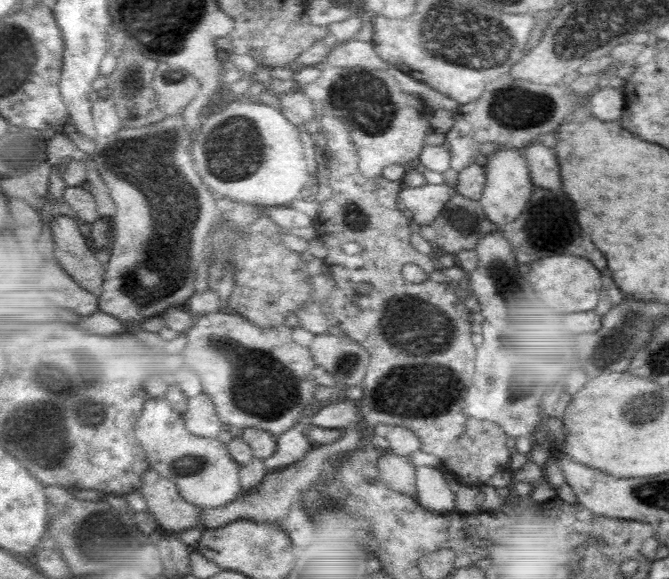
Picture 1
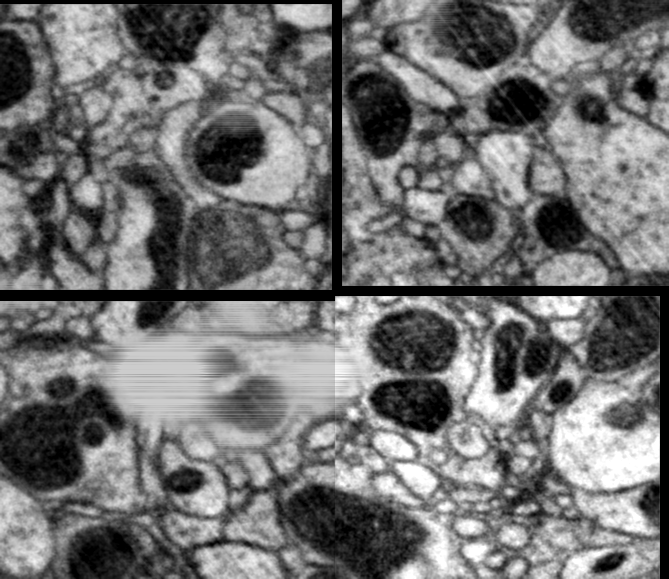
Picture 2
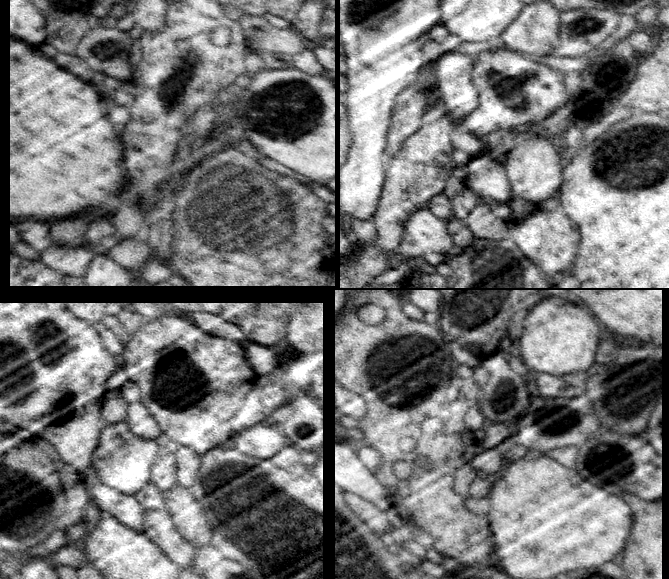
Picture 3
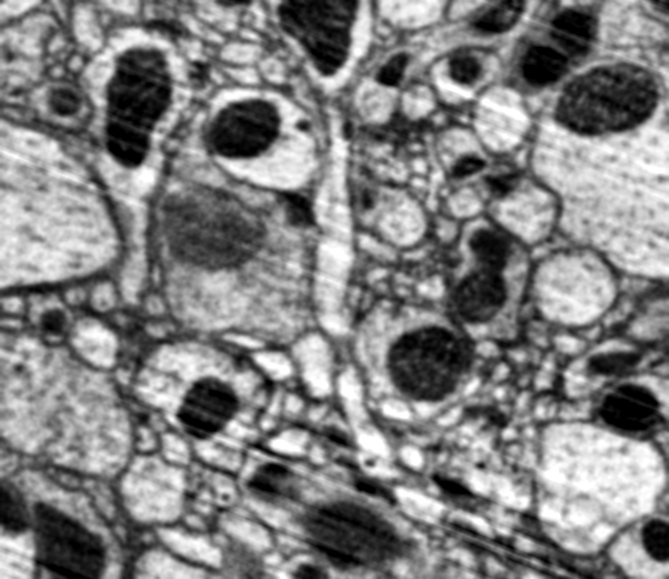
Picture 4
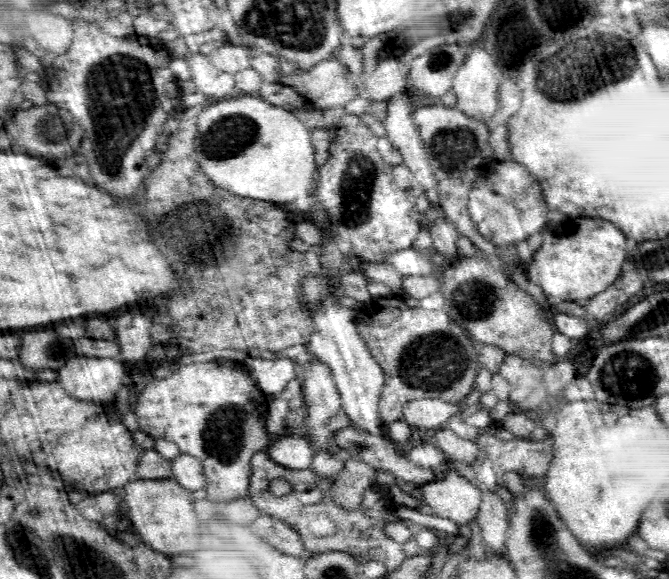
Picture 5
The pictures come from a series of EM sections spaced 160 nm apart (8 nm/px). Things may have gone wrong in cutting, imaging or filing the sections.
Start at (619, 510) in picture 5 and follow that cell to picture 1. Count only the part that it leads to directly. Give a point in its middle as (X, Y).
(619, 423)

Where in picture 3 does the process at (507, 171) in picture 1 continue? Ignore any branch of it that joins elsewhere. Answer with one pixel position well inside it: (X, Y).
(536, 172)

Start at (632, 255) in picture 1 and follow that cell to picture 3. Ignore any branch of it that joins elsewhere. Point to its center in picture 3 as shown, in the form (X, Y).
(645, 254)

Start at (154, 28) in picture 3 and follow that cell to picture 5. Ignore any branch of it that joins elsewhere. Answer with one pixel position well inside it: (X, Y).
(55, 34)

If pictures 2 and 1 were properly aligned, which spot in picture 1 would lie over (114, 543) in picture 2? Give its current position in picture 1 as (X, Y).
(114, 532)

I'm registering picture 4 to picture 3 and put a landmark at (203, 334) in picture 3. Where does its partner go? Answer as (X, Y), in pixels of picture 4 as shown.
(223, 342)

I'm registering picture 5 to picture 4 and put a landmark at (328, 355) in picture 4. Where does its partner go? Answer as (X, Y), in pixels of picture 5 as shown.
(334, 355)

